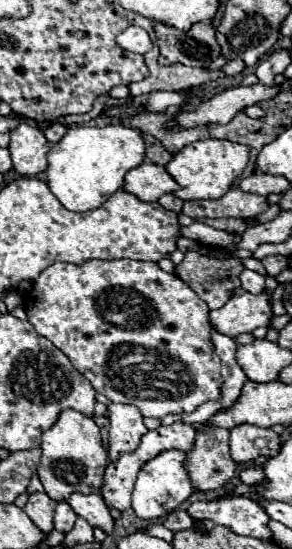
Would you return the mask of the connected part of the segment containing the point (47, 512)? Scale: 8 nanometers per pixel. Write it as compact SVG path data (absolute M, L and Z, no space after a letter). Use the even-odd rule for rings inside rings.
M34 493L34 495L30 495L28 503L24 507L24 511L34 521L34 525L40 531L44 531L44 533L50 533L54 529L52 527L54 509L56 509L56 501L52 501L46 493Z

